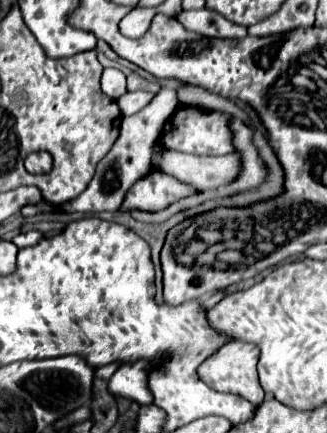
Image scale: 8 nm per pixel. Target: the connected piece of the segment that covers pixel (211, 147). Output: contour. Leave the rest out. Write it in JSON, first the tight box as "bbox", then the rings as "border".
{"bbox":[159,105,233,155],"border":[[[179,105],[175,113],[187,113],[187,121],[179,127],[173,125],[173,117],[165,123],[165,129],[159,137],[159,145],[173,149],[173,151],[183,151],[183,153],[197,153],[197,155],[227,155],[233,153],[233,131],[229,127],[233,115],[223,113],[223,111],[201,111],[197,107],[185,107]]]}

